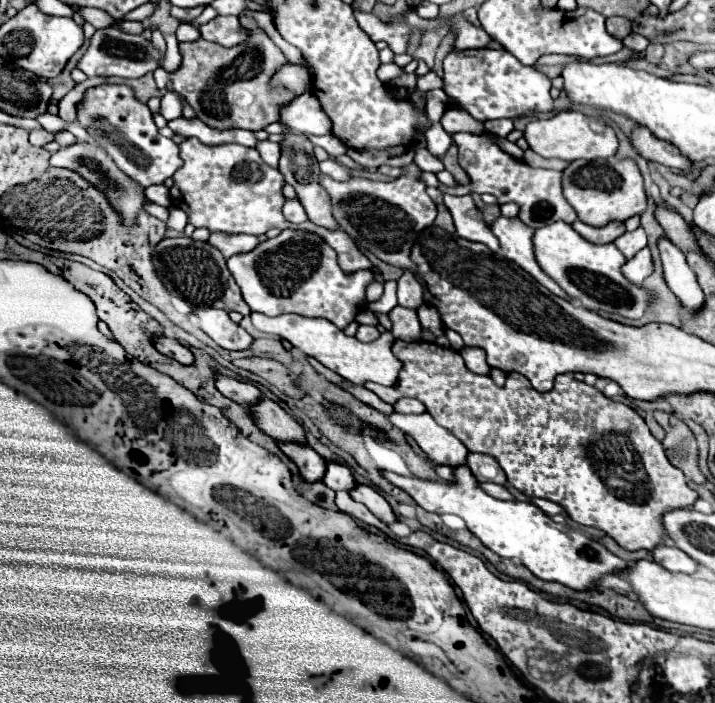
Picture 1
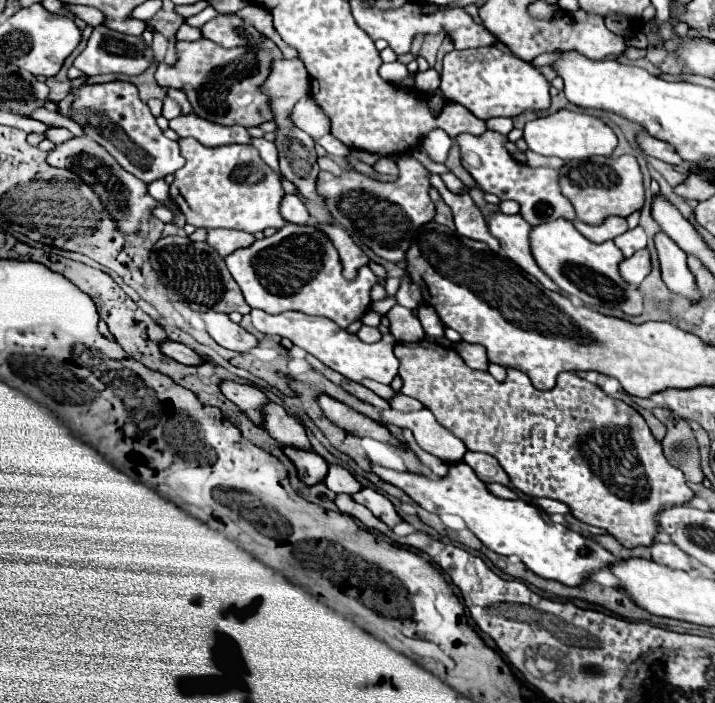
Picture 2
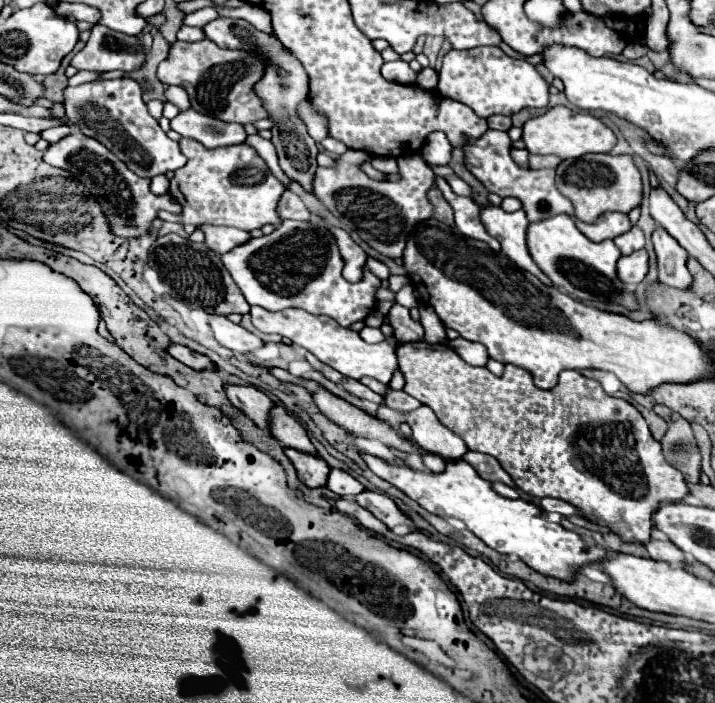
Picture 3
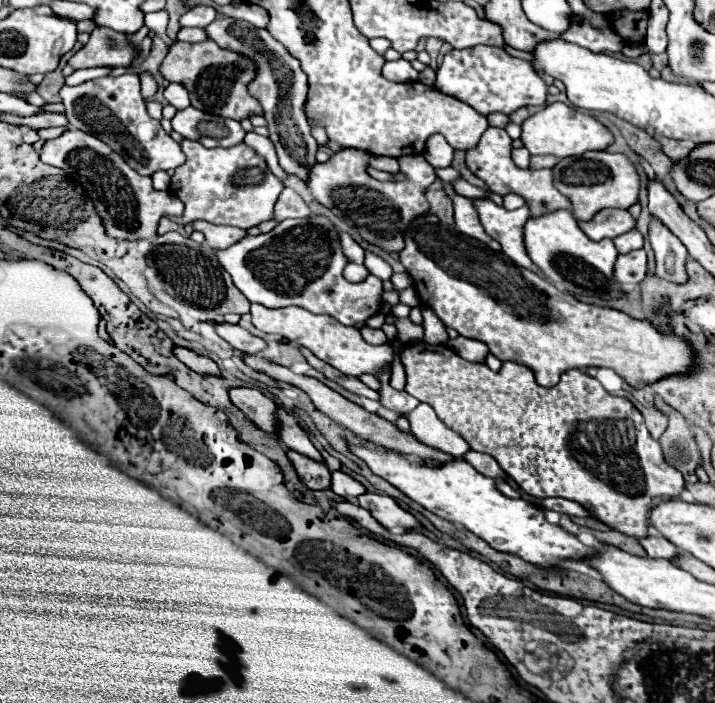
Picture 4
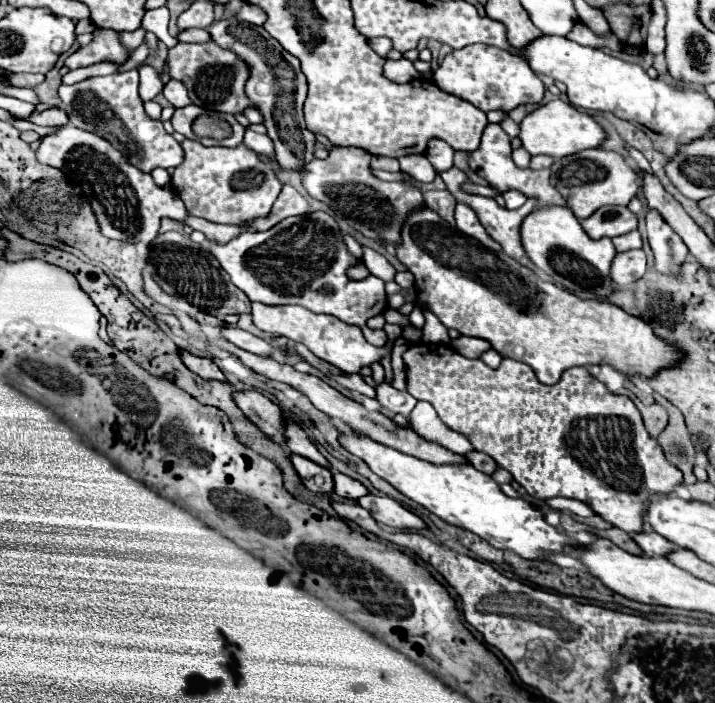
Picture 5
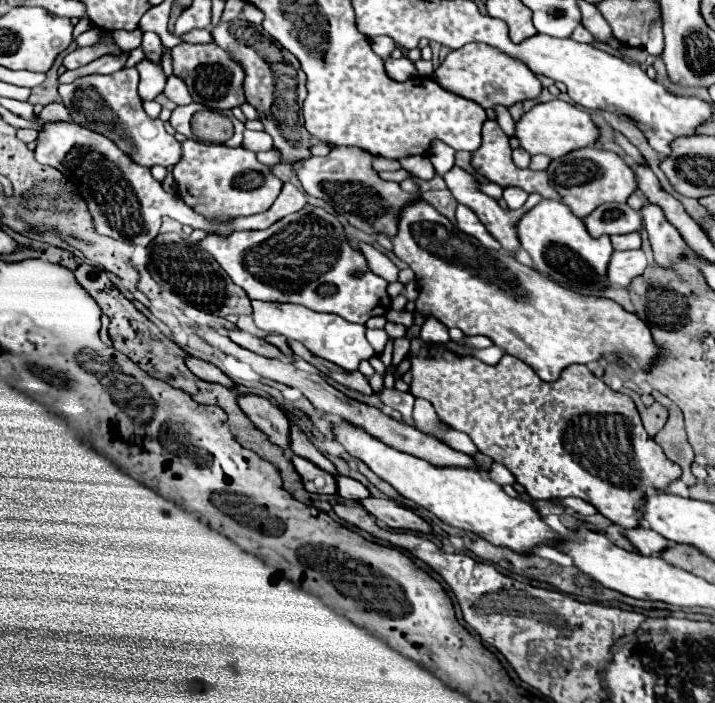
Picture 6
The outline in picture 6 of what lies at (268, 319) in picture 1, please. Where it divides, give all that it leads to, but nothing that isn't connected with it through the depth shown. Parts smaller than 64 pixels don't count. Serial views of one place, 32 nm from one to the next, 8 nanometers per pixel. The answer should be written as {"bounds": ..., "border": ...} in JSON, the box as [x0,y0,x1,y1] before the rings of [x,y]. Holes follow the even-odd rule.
{"bounds":[252,300,374,372],"border":[[[252,300],[252,308],[254,308],[254,322],[258,328],[266,330],[268,334],[282,334],[288,340],[298,340],[312,354],[326,358],[348,372],[356,370],[360,360],[368,360],[370,356],[374,356],[374,348],[368,344],[362,332],[366,330],[366,326],[362,324],[352,324],[340,316],[326,314],[326,312],[312,312],[302,304],[276,304],[276,302]]]}

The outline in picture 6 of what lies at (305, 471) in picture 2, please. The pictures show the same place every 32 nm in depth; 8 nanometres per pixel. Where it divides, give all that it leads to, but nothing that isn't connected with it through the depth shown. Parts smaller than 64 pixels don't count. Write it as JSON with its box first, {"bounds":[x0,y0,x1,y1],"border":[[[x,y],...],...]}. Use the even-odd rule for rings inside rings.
{"bounds":[292,456,338,496],"border":[[[294,456],[292,462],[294,462],[294,468],[298,470],[298,474],[302,476],[304,488],[308,492],[312,492],[312,494],[330,494],[330,496],[338,492],[338,484],[336,484],[332,474],[322,472],[312,462],[308,462],[308,460],[300,458],[300,456]]]}

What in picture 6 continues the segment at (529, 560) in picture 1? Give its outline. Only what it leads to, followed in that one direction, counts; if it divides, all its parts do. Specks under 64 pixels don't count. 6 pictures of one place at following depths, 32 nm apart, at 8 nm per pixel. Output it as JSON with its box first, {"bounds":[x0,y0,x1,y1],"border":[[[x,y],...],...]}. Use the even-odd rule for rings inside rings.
{"bounds":[332,420,560,554],"border":[[[346,420],[334,422],[332,432],[350,456],[362,460],[376,476],[394,486],[404,498],[430,510],[448,526],[470,530],[496,546],[508,546],[522,554],[528,554],[530,548],[536,544],[554,546],[560,540],[560,536],[540,520],[538,512],[530,504],[518,498],[510,498],[502,490],[502,486],[488,478],[486,472],[472,468],[434,466],[422,458],[386,446],[384,442],[376,440],[374,436],[368,436],[368,432],[356,428],[354,424],[348,424]]]}

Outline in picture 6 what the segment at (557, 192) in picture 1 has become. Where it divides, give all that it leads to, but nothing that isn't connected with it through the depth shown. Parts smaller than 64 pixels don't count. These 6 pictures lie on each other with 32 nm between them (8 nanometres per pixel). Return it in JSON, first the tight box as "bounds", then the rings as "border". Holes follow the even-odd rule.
{"bounds":[472,120,560,200],"border":[[[486,120],[484,122],[484,132],[482,132],[482,146],[472,154],[472,166],[476,168],[478,174],[488,176],[488,180],[504,186],[520,186],[522,190],[530,192],[538,192],[542,194],[542,198],[556,198],[560,200],[560,196],[556,194],[556,190],[550,186],[548,182],[548,174],[546,172],[534,172],[534,170],[520,170],[510,156],[510,144],[508,144],[508,136],[500,130],[496,120]]]}

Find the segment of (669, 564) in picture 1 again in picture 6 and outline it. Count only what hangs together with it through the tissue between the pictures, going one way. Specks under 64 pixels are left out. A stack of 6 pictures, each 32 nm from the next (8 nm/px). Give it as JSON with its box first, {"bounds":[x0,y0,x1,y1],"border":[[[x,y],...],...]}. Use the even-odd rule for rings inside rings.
{"bounds":[622,524,670,554],"border":[[[644,524],[636,526],[636,528],[622,528],[624,538],[640,552],[640,554],[658,554],[660,550],[664,550],[666,546],[670,546],[670,540],[664,540],[664,536],[656,534],[654,530],[646,528]]]}

